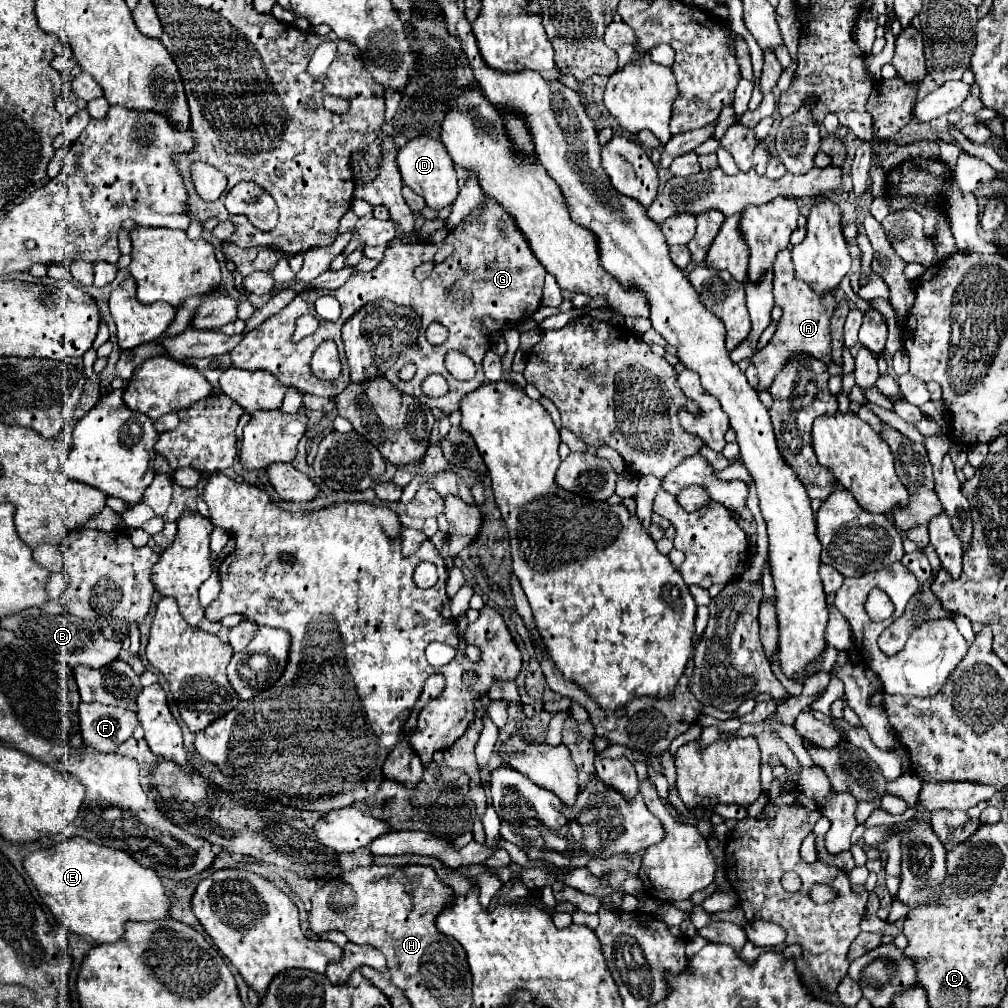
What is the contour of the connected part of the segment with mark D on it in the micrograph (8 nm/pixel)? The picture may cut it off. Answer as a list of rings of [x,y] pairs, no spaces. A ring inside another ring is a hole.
[[[414,138],[406,146],[402,146],[398,152],[398,170],[402,174],[402,182],[408,184],[418,196],[422,196],[426,206],[432,210],[442,210],[450,206],[458,196],[454,162],[450,160],[444,144],[438,140]]]

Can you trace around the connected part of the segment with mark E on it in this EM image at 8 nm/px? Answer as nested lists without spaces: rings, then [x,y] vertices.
[[[70,838],[48,850],[32,852],[24,860],[24,868],[50,912],[74,934],[88,936],[96,944],[108,944],[122,938],[126,922],[154,922],[170,918],[170,900],[164,892],[160,876],[154,870],[140,866],[130,854],[122,850],[98,846],[84,838]]]

